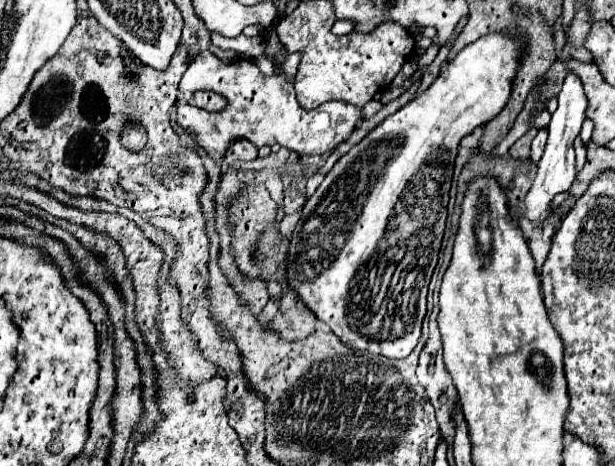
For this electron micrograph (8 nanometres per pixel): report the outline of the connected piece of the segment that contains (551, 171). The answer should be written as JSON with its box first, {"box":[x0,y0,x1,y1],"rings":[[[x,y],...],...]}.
{"box":[516,73,588,223],"rings":[[[568,73],[568,77],[564,79],[564,85],[562,85],[562,91],[558,93],[558,109],[554,111],[552,115],[552,121],[548,125],[548,143],[546,143],[546,149],[544,149],[544,155],[538,163],[538,175],[534,179],[534,185],[532,189],[528,191],[524,203],[526,203],[526,209],[522,213],[516,213],[516,219],[520,215],[528,217],[532,223],[542,223],[550,213],[552,213],[552,207],[550,207],[550,201],[556,193],[564,193],[570,189],[574,177],[576,177],[576,155],[574,155],[574,139],[576,135],[580,133],[582,129],[582,123],[586,119],[586,107],[588,107],[588,99],[584,97],[584,85],[580,85],[580,77],[576,77],[576,73]]]}

